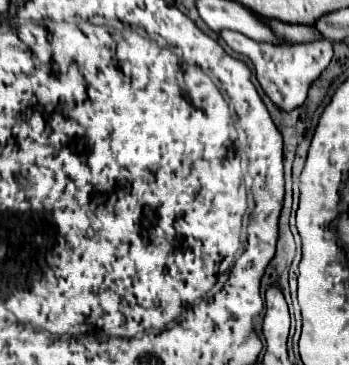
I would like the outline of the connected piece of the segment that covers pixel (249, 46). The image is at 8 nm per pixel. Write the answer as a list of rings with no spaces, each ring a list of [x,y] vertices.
[[[222,30],[218,34],[234,52],[252,60],[256,78],[258,78],[262,90],[282,110],[292,110],[306,100],[310,84],[320,76],[320,72],[330,64],[330,58],[332,58],[332,42],[328,42],[328,40],[292,46],[292,44],[256,42],[248,36],[244,36],[242,32],[234,32],[234,30]]]

